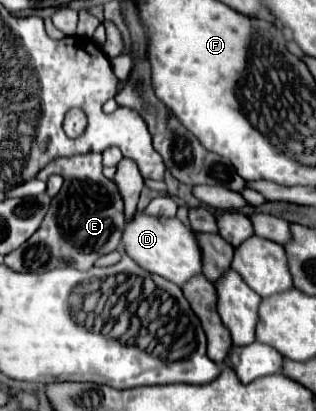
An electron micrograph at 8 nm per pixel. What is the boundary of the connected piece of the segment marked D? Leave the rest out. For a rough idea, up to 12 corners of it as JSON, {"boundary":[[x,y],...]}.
{"boundary":[[137,212],[125,254],[177,286],[201,274],[201,250],[177,218]]}

